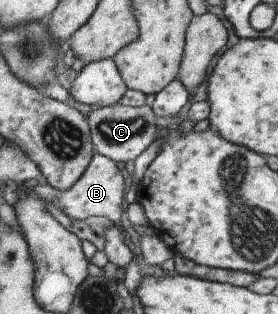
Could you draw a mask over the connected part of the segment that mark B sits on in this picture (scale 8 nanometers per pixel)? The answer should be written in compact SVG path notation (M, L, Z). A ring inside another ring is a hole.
M95 152L84 173L70 189L59 191L46 184L34 187L32 193L46 197L44 201L50 201L56 209L60 209L66 217L74 221L84 221L91 216L103 216L118 225L124 199L124 175L124 172L118 171L116 163Z

